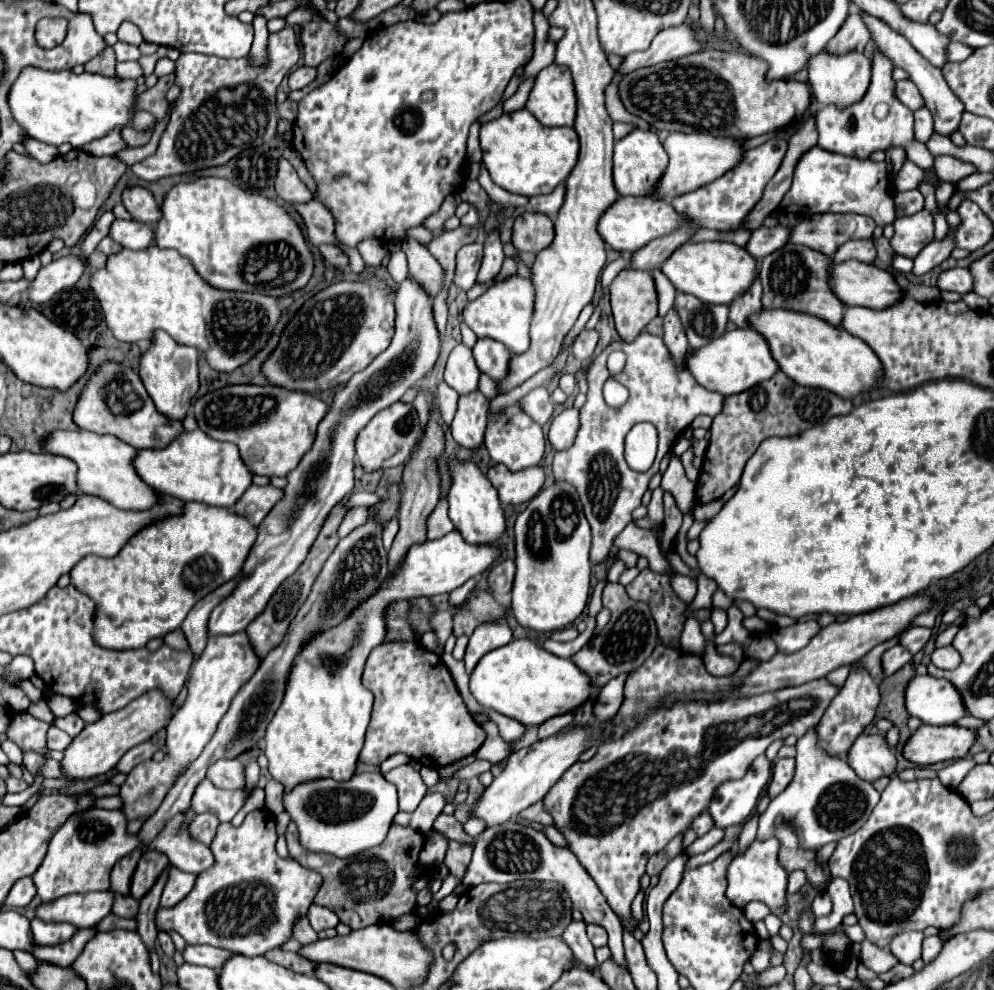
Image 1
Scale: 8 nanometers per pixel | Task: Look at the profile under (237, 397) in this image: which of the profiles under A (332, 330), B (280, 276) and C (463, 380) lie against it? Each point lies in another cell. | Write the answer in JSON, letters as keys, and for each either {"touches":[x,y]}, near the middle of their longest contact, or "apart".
{"A":{"touches":[290,389]},"B":"apart","C":"apart"}

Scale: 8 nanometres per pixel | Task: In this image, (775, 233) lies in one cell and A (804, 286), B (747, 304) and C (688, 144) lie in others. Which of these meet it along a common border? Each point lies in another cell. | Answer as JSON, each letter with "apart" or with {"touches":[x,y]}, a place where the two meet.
{"A":{"touches":[774,251]},"B":"apart","C":"apart"}

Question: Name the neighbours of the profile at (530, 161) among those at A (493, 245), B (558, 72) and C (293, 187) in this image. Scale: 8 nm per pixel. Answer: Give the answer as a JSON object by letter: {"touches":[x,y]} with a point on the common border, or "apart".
{"A":"apart","B":{"touches":[542,123]},"C":"apart"}

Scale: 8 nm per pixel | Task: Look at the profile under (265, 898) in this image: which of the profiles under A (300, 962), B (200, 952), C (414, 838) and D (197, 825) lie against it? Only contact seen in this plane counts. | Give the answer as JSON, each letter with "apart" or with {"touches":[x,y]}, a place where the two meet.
{"A":{"touches":[271,949]},"B":{"touches":[212,945]},"C":{"touches":[320,887]},"D":{"touches":[214,835]}}

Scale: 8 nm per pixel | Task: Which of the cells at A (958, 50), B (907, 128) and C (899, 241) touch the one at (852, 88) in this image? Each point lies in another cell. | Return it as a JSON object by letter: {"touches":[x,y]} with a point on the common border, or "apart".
{"A":"apart","B":{"touches":[855,100]},"C":"apart"}

